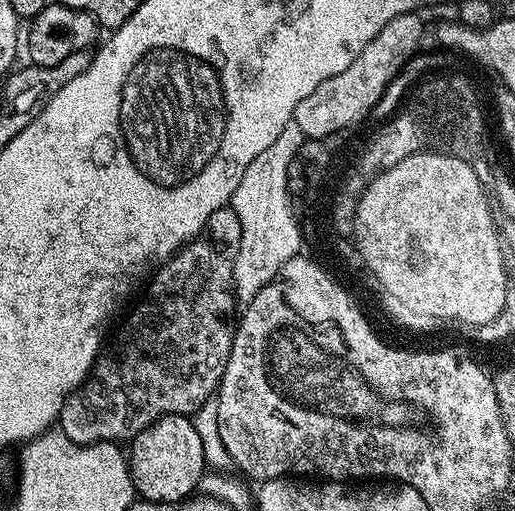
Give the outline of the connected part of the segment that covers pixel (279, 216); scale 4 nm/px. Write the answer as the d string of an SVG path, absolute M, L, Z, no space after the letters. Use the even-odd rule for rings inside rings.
M292 120L289 121L287 127L283 129L283 133L279 135L279 139L277 139L275 143L273 143L272 146L268 148L268 151L260 155L257 155L255 159L253 159L251 163L248 164L247 171L243 173L243 178L241 178L239 185L235 189L235 195L233 196L231 202L231 208L235 210L237 216L240 219L241 237L240 237L240 253L236 255L235 267L233 268L233 284L237 298L242 304L245 305L249 304L255 291L261 291L263 287L269 285L270 282L275 280L275 273L273 269L275 269L275 267L277 267L277 265L279 265L281 261L285 261L285 259L287 259L287 257L289 257L289 255L291 255L291 253L295 251L295 247L297 247L297 229L295 229L295 223L293 223L293 219L289 219L291 215L289 215L289 203L287 203L287 194L289 194L293 189L292 184L289 183L289 177L291 175L292 178L293 175L293 169L291 173L291 167L297 155L298 157L300 156L300 153L304 148L305 141L306 137L301 132L299 125Z

